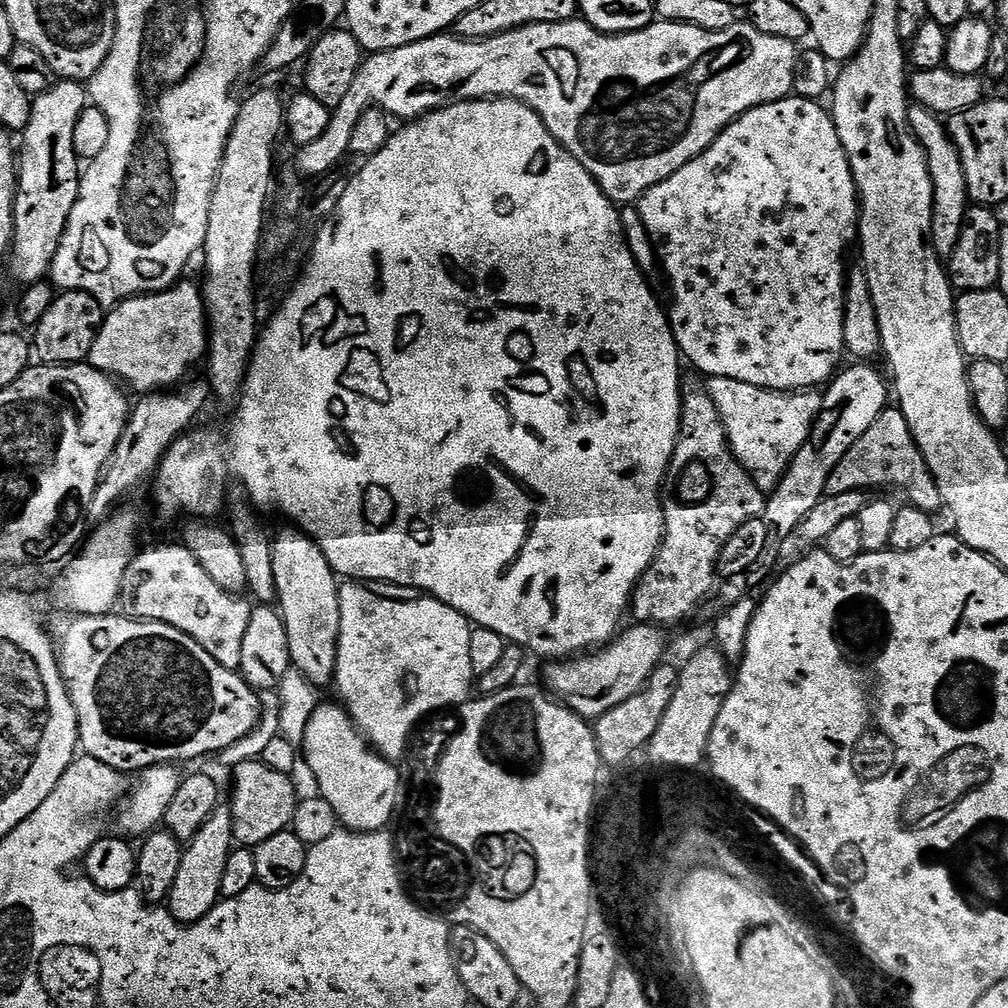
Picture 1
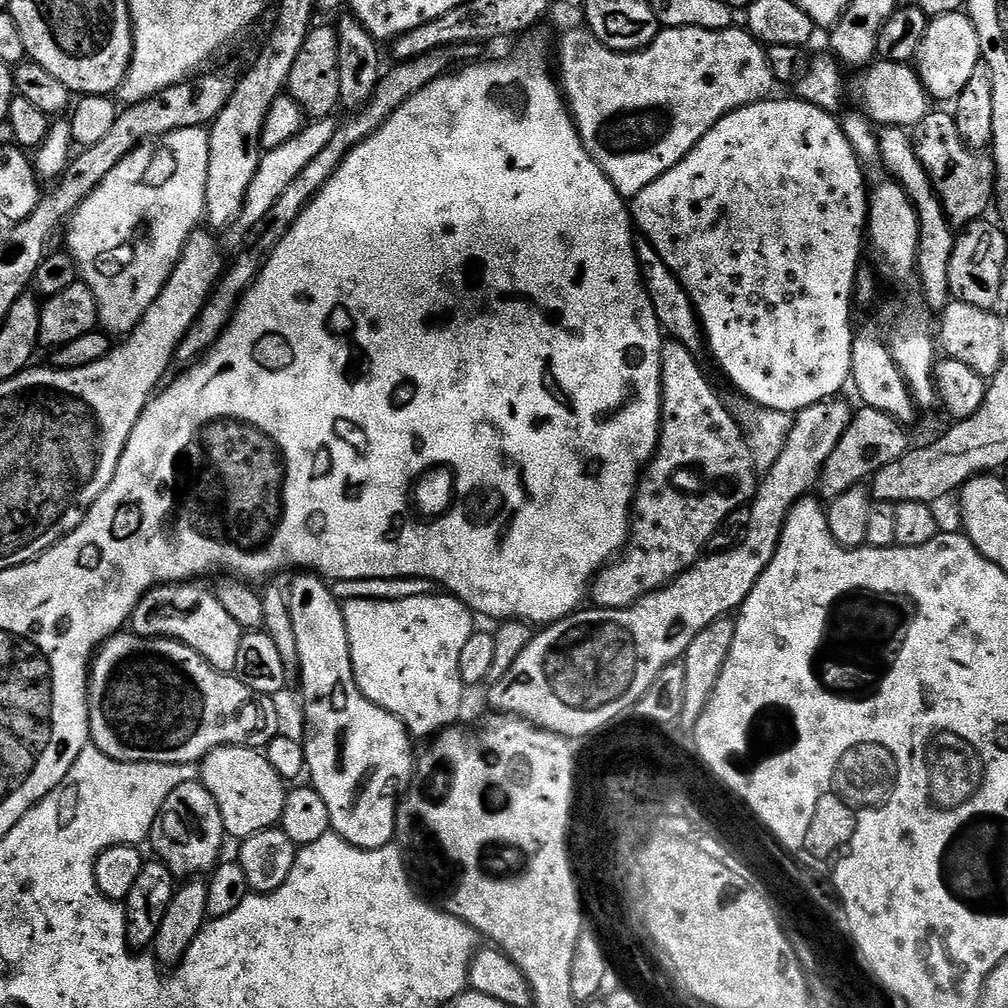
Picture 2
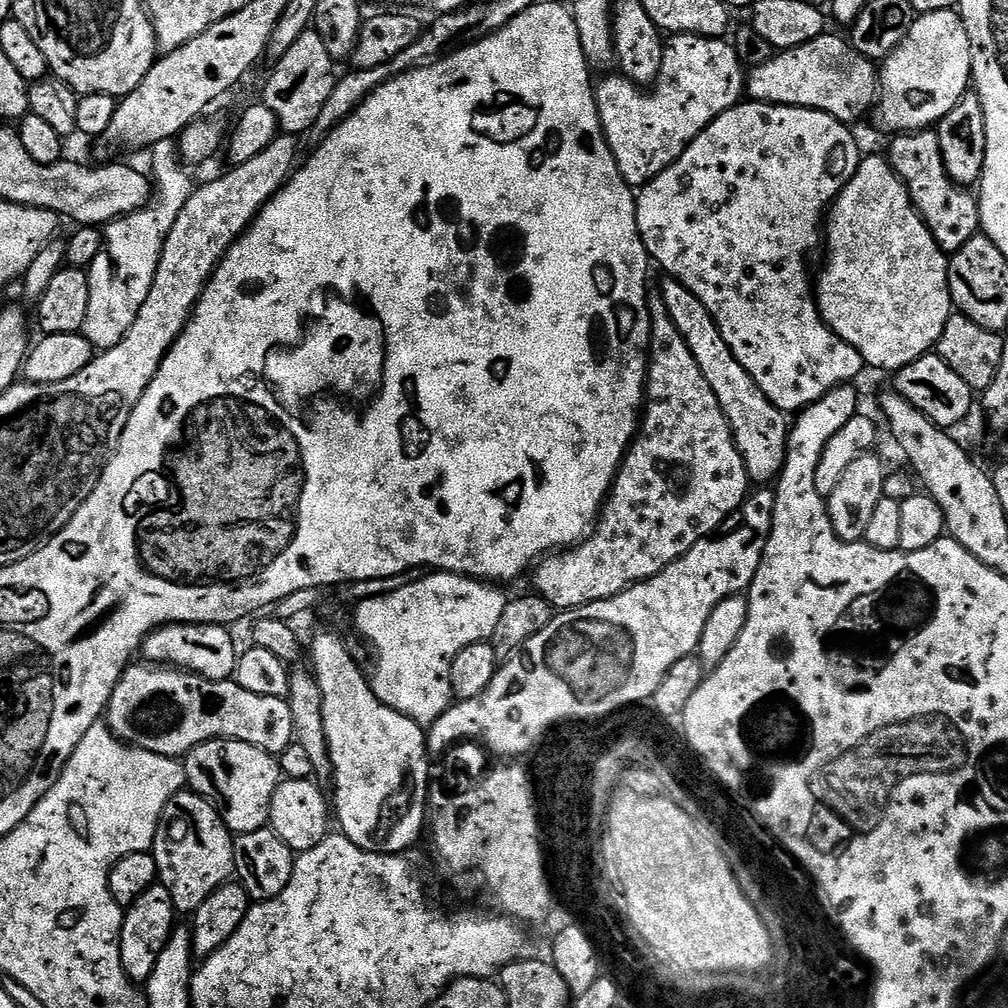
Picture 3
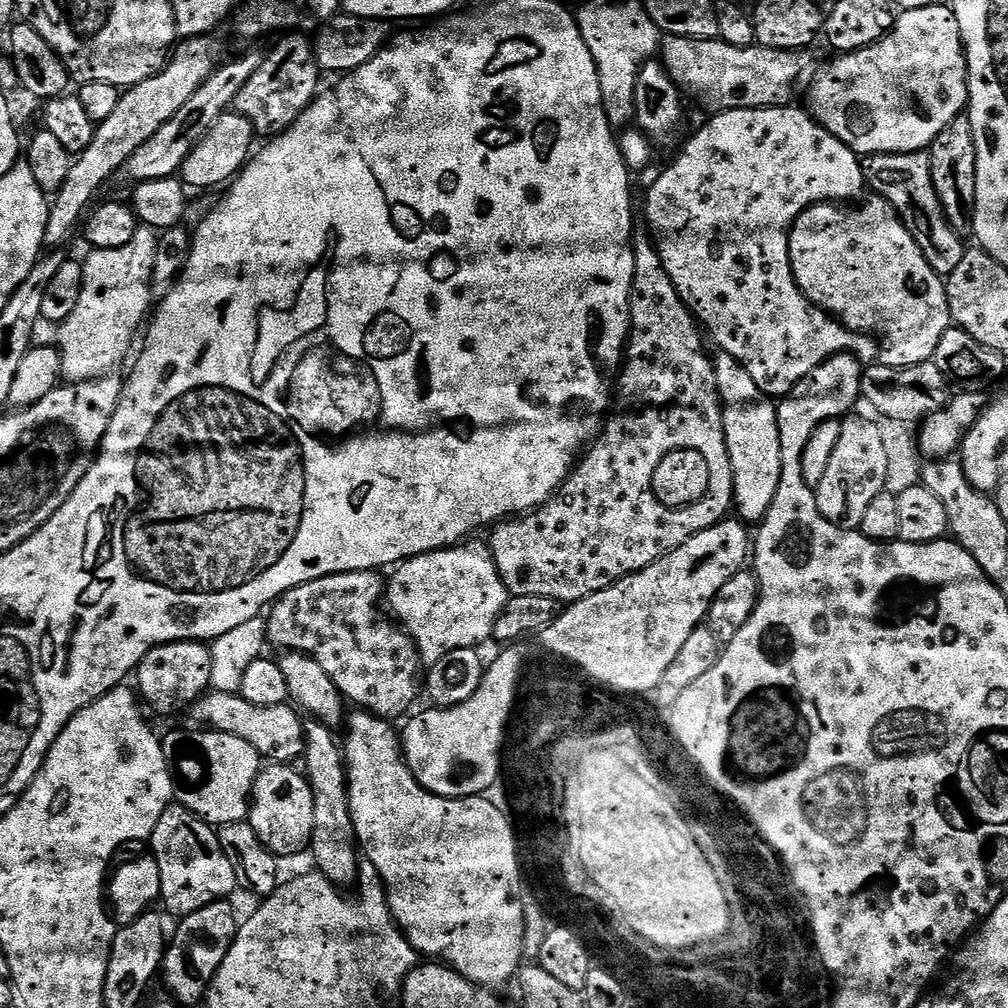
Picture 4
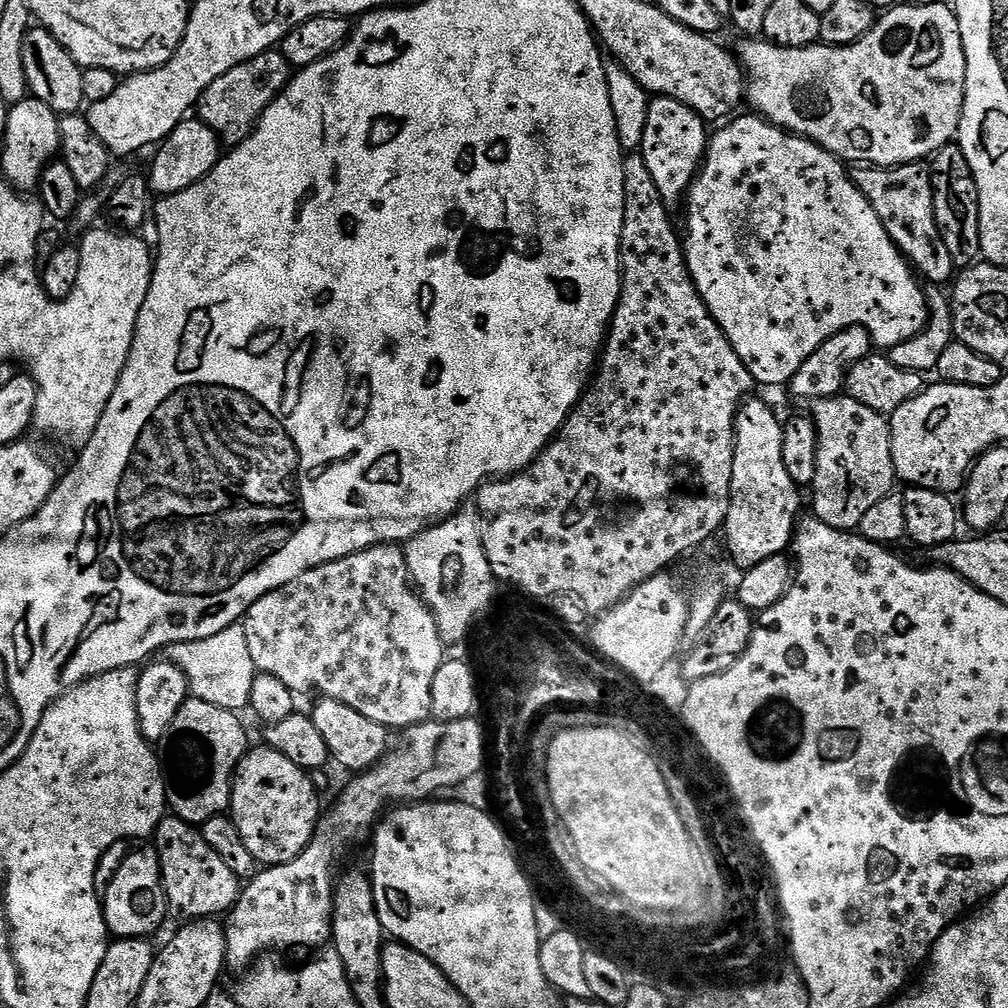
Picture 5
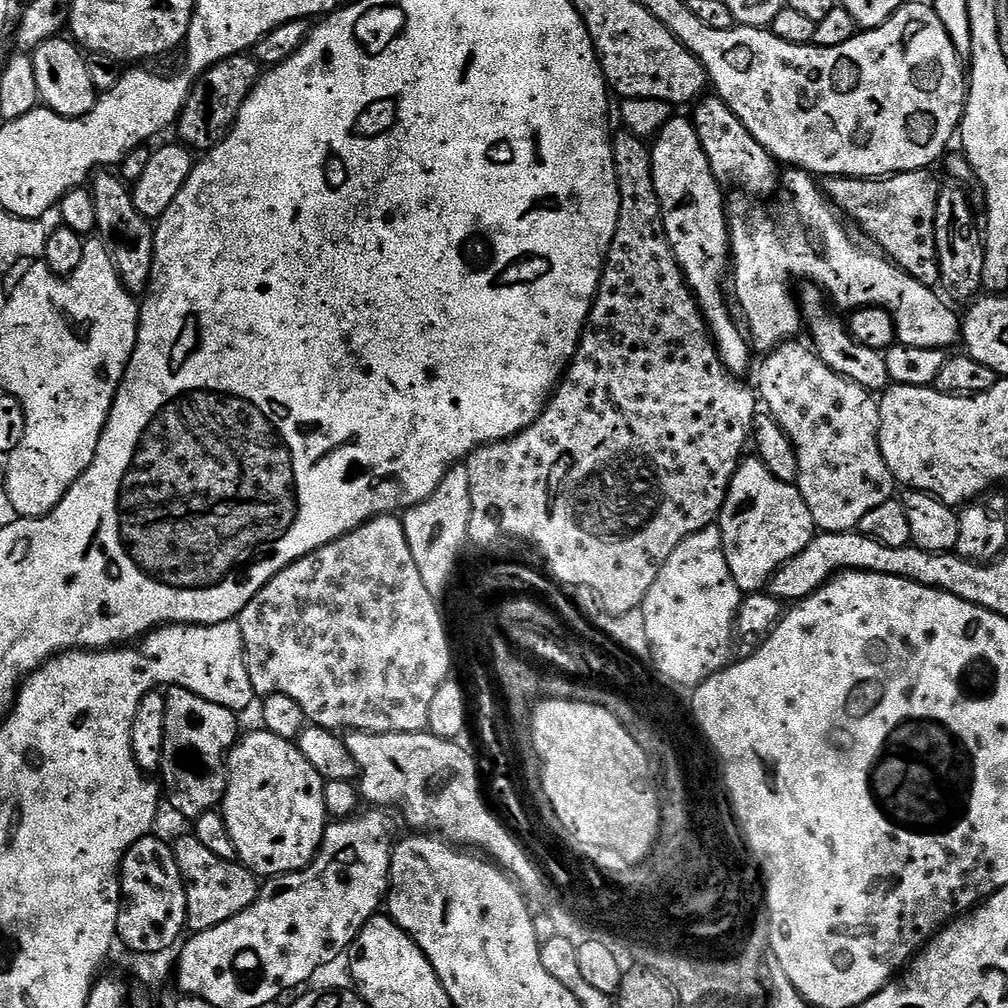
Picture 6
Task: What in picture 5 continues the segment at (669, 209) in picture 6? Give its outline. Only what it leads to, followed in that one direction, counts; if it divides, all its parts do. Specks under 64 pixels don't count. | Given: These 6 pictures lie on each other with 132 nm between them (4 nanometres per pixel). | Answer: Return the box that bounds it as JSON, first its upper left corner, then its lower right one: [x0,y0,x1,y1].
[638,96,710,206]

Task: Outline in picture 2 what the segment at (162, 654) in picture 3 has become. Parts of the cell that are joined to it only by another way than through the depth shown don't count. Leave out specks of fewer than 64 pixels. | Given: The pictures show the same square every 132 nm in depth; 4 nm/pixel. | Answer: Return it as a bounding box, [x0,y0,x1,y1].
[130,582,244,673]

